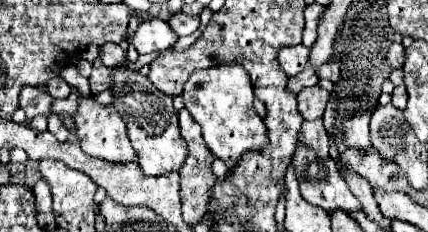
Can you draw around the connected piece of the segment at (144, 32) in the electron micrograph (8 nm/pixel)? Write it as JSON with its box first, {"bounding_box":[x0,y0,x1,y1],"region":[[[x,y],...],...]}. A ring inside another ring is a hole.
{"bounding_box":[126,19,178,53],"region":[[[150,19],[146,23],[140,23],[134,37],[126,37],[130,45],[138,49],[138,53],[160,53],[178,41],[178,35],[168,27],[162,19]]]}

